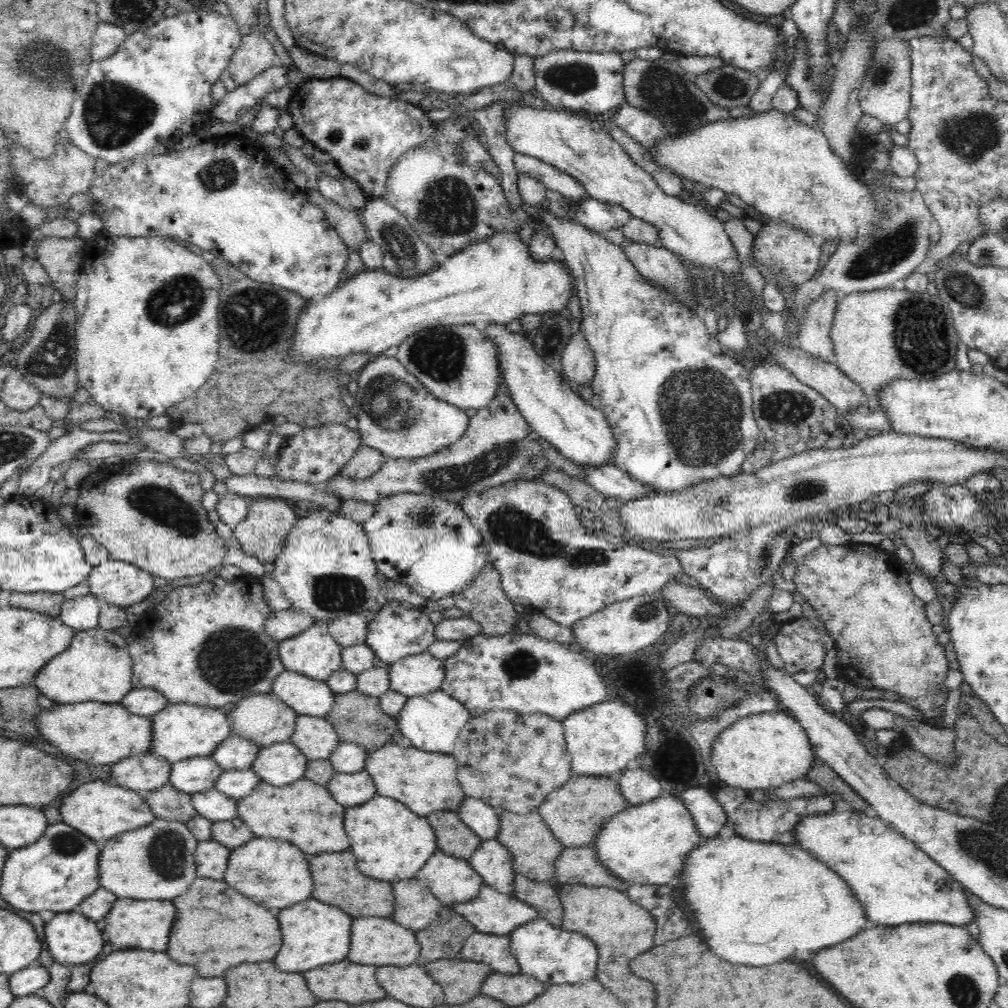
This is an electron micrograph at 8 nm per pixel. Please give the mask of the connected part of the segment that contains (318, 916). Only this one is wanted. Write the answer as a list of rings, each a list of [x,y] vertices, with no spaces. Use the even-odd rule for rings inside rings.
[[[306,900],[280,912],[280,924],[284,932],[284,944],[276,956],[276,964],[286,972],[306,972],[324,964],[342,962],[350,952],[352,916],[342,912],[338,906],[324,904],[320,900]]]

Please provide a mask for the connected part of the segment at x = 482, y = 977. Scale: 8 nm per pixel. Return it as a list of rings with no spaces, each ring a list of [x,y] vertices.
[[[437,960],[425,965],[426,971],[443,986],[445,1004],[460,1006],[482,995],[484,981],[495,971],[486,964],[464,960]]]

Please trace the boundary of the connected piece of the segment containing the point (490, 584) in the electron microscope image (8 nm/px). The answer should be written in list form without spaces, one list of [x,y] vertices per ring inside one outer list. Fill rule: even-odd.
[[[488,563],[463,592],[453,597],[455,606],[482,625],[483,633],[500,635],[516,630],[514,603],[504,595],[498,571]]]

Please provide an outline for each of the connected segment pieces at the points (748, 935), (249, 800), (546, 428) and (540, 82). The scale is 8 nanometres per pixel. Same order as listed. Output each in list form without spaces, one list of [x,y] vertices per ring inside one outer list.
[[[740,836],[703,839],[698,848],[693,850],[689,863],[677,882],[684,885],[683,897],[687,901],[689,910],[700,922],[704,936],[708,938],[708,944],[714,948],[714,954],[718,954],[720,958],[724,958],[728,962],[736,962],[736,964],[770,966],[776,962],[792,960],[792,958],[804,958],[808,954],[812,958],[818,950],[824,950],[824,948],[830,948],[830,946],[836,946],[836,944],[842,944],[842,942],[854,938],[856,934],[860,934],[866,928],[866,922],[868,922],[866,907],[862,904],[861,898],[857,897],[854,889],[846,884],[844,877],[837,870],[830,868],[823,860],[819,860],[805,848],[796,845],[784,845],[778,842],[763,843],[744,839]]]
[[[304,778],[281,787],[262,781],[248,796],[238,801],[239,818],[257,837],[288,840],[308,854],[340,852],[350,848],[350,838],[344,826],[344,804],[332,796],[327,786],[313,780]]]
[[[490,323],[485,334],[499,344],[503,380],[530,426],[554,444],[574,468],[594,470],[614,465],[619,442],[606,413],[571,391],[565,377],[534,352],[527,336],[508,332],[502,323]]]
[[[554,50],[549,54],[534,57],[533,62],[535,76],[533,90],[552,106],[560,104],[566,111],[580,111],[582,109],[599,114],[607,112],[614,107],[620,108],[626,103],[623,80],[627,64],[622,60],[621,54],[616,51]]]

